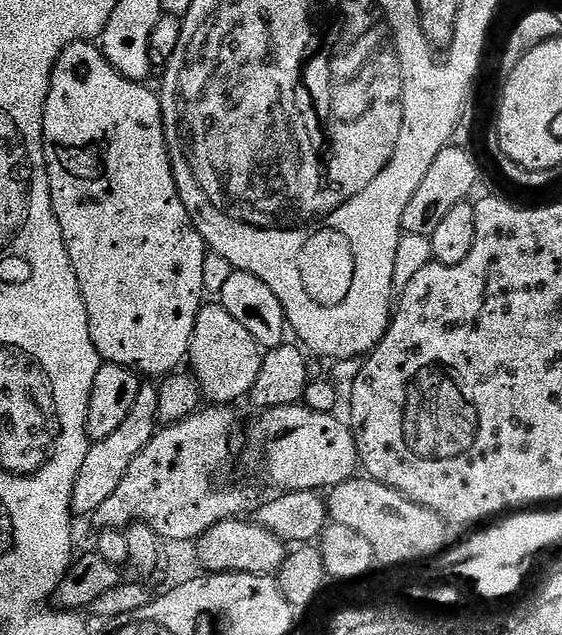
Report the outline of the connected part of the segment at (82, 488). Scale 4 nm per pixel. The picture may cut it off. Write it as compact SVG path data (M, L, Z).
M143 384L140 388L140 396L132 403L132 409L128 416L112 432L112 436L104 436L104 440L91 445L88 456L84 456L84 465L80 468L80 476L76 476L76 488L74 489L73 513L97 515L100 504L116 492L120 480L124 480L124 472L128 472L132 460L140 456L140 452L151 442L156 431L159 429L158 421L158 386Z

